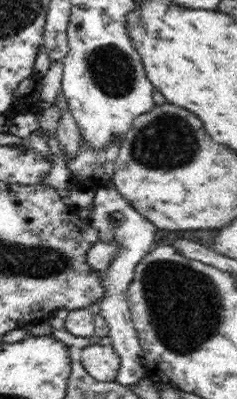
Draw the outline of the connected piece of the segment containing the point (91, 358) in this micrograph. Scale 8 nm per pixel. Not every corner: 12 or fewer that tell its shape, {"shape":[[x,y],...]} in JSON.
{"shape":[[108,341],[81,348],[98,382],[113,382],[120,357]]}

